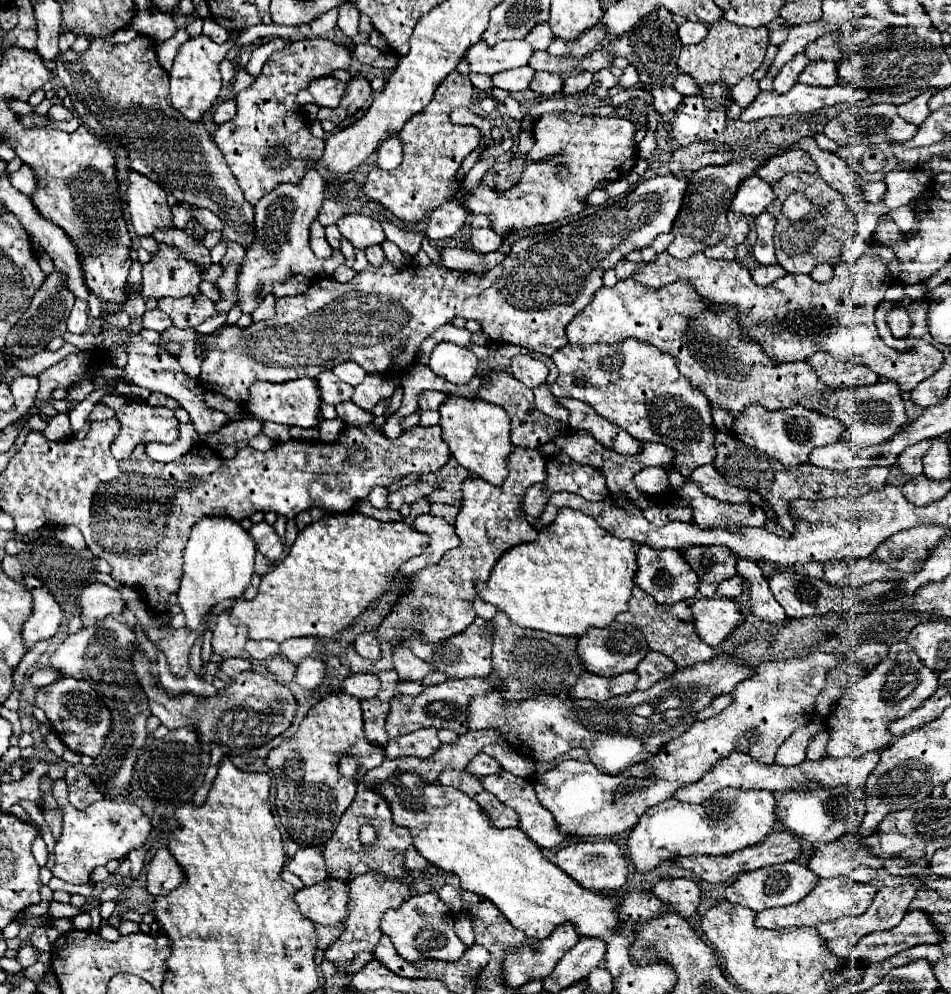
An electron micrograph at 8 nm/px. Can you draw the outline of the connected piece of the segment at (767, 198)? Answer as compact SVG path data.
M751 175L739 183L735 197L731 201L731 211L747 217L755 217L767 209L767 205L775 199L775 193L769 183Z

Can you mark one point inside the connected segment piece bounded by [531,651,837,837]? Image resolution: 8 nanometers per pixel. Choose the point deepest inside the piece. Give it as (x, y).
(780, 697)

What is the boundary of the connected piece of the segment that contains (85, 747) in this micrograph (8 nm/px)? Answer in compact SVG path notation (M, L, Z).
M61 677L55 683L41 687L35 693L35 705L45 711L55 733L61 737L61 741L71 751L97 757L101 749L105 747L105 739L109 737L111 727L113 727L111 711L99 699L99 695L93 689L89 689L87 681L79 681L73 677Z

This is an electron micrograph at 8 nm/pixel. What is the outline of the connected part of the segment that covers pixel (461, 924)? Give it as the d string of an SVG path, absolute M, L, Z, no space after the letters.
M459 915L455 919L455 931L459 935L459 939L465 943L465 945L473 945L473 927L471 927L471 921L465 917L465 915Z

